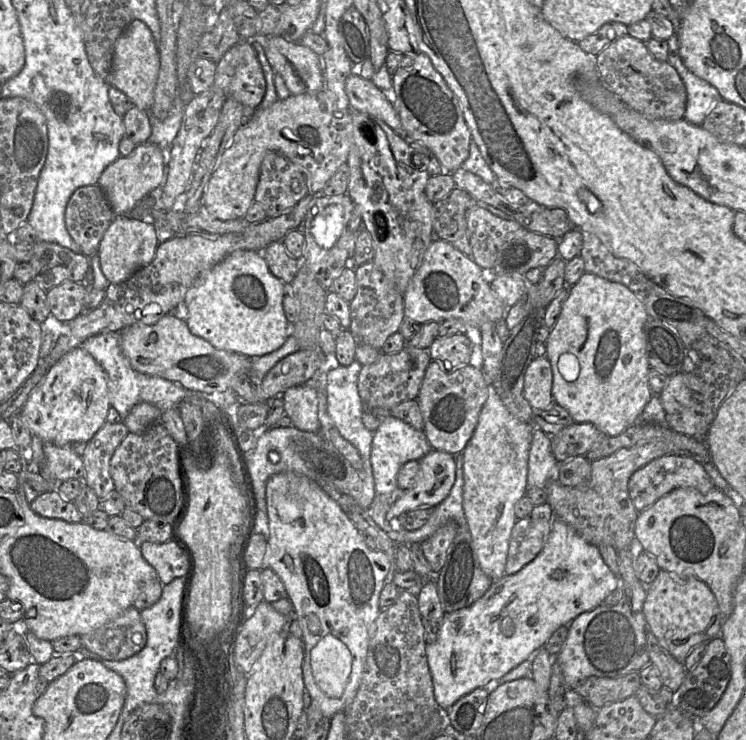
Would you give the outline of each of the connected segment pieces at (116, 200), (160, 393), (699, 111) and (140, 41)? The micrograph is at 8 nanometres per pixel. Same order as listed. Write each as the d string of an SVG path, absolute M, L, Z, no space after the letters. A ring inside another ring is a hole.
M147 141L136 145L128 156L120 156L105 168L97 185L103 190L115 215L130 213L143 198L161 184L165 174L166 151Z
M102 331L91 335L81 343L80 347L84 348L106 372L109 402L117 410L122 420L134 405L141 402L151 403L163 413L169 409L178 408L179 404L191 395L208 395L188 390L178 382L134 370L123 353L119 332Z
M677 35L667 40L669 45L667 61L677 70L687 91L684 119L692 124L701 125L712 108L723 99L716 87L696 76L685 66L679 54Z
M133 19L116 41L106 82L123 92L138 109L149 113L153 103L159 66L158 48L150 29L144 22Z

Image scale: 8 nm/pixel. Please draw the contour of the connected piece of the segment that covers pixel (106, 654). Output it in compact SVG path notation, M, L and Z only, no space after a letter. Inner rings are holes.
M133 606L119 617L81 636L81 648L108 661L128 659L146 645L147 632L140 611Z

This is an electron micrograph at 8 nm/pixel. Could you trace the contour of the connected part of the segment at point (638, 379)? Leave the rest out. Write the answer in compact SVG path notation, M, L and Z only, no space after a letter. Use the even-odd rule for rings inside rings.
M586 272L575 285L563 305L560 317L546 341L553 372L554 401L565 408L574 423L591 423L608 436L616 436L636 423L652 398L648 384L650 366L644 325L648 314L643 302L624 284Z

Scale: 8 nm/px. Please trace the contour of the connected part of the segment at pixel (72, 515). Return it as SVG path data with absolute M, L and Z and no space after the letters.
M51 489L39 494L30 503L30 508L39 516L45 518L61 519L69 523L80 523L83 516L78 512L72 501L65 500L57 489Z

